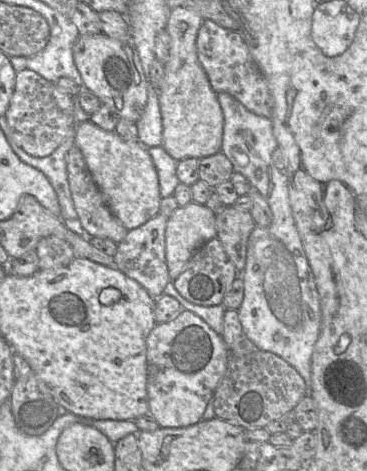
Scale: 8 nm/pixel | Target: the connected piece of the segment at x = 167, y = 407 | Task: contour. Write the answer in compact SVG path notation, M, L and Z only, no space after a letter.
M183 309L175 319L169 322L157 323L153 327L153 329L151 330L146 339L146 347L147 347L147 395L148 395L149 412L153 415L158 425L162 428L181 428L194 425L199 421L201 421L205 409L207 407L207 404L211 399L213 400L215 390L227 368L229 348L226 346L221 335L216 333L200 316L198 316L194 312Z

